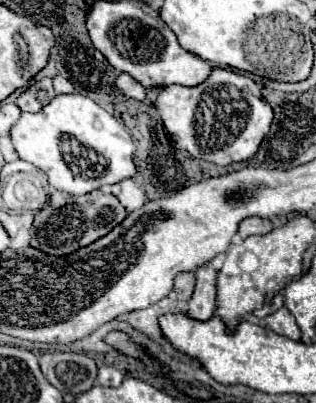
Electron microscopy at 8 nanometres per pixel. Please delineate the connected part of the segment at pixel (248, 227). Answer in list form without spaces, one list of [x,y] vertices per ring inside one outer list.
[[[245,218],[239,226],[239,236],[241,238],[247,238],[247,236],[253,236],[253,234],[267,234],[273,230],[273,224],[271,220],[265,220],[265,218]]]

